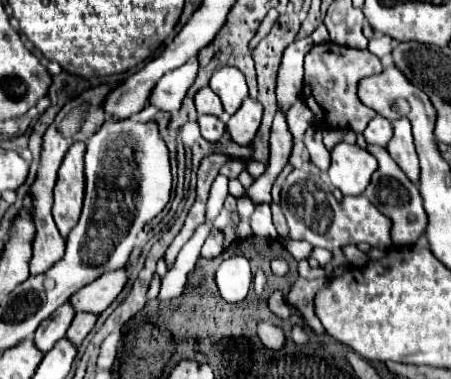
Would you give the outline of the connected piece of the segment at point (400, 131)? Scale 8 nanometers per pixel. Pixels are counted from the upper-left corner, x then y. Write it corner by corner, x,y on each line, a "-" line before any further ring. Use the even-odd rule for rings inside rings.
397,119
393,123
395,135
391,139
391,143
387,145
389,155
393,157
393,161
403,169
403,173
413,181
419,183
419,159
415,153
415,145
413,145
413,135
411,135
411,125
407,123
407,119

